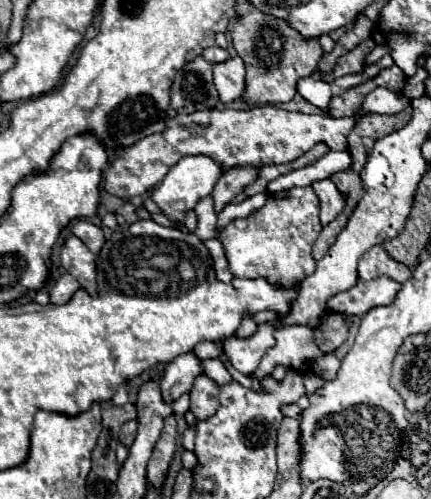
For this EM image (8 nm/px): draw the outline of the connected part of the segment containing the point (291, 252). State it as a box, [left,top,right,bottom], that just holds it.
[219,187,321,287]

